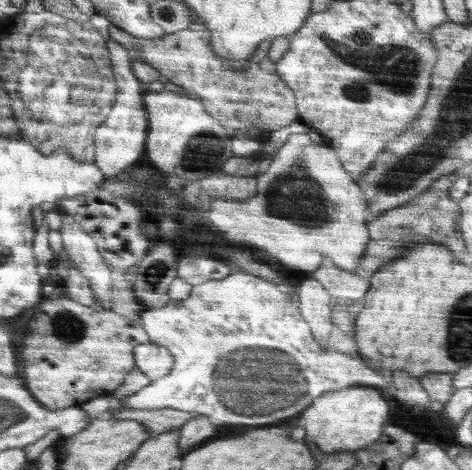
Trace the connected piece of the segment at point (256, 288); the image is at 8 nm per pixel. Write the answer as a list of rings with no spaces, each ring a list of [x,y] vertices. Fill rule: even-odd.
[[[234,271],[222,282],[196,286],[192,298],[172,300],[162,310],[149,308],[144,314],[144,326],[152,342],[170,348],[177,358],[177,366],[167,378],[153,381],[144,390],[124,398],[118,408],[102,413],[101,418],[114,419],[114,412],[118,410],[178,409],[204,414],[216,425],[282,426],[300,418],[310,404],[326,392],[356,385],[384,386],[382,374],[368,368],[366,360],[346,356],[331,347],[322,349],[321,344],[312,342],[308,323],[298,312],[299,302],[292,296],[296,294],[286,294],[258,275]]]

